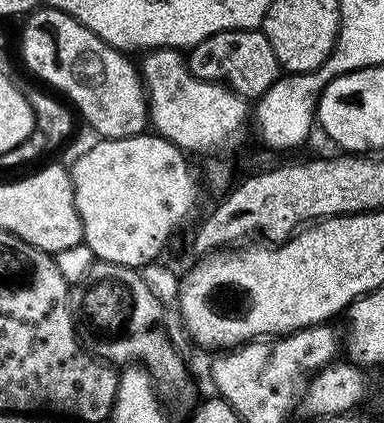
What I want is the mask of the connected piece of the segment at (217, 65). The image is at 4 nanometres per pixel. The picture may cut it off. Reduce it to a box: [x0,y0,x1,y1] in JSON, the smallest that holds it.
[188,29,282,100]

